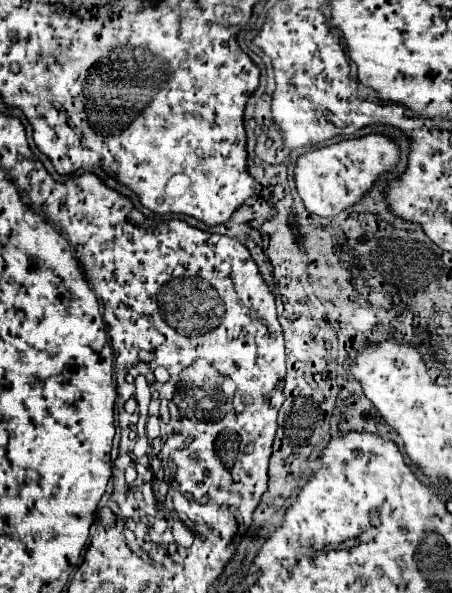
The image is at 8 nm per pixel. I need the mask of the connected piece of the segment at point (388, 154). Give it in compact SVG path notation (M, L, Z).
M369 134L355 140L343 140L305 152L297 158L293 178L303 206L317 216L335 216L359 202L373 186L379 174L393 168L399 160L399 146L381 134Z

